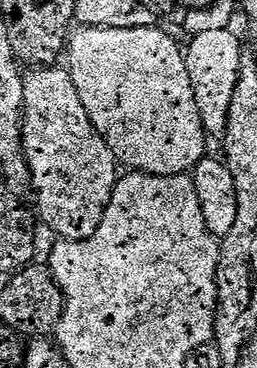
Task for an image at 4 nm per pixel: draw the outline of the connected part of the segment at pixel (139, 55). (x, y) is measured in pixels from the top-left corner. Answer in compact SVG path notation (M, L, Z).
M156 25L111 29L82 27L70 37L67 69L91 116L91 124L103 136L107 148L111 148L122 167L155 176L189 174L207 156L207 135L187 72L185 50L171 35L157 29Z

